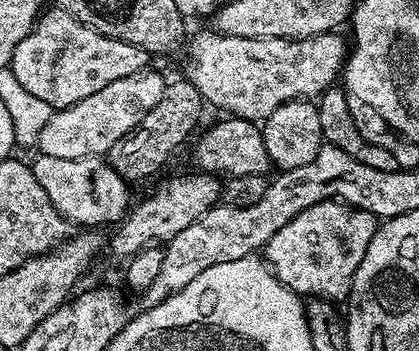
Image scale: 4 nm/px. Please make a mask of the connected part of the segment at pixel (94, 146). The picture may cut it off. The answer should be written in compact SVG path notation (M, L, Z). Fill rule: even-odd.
M152 71L130 74L130 78L118 78L118 82L110 82L110 86L98 90L98 94L90 94L90 98L82 98L69 108L53 111L50 122L42 126L42 134L35 143L39 155L71 160L87 156L103 157L115 144L131 136L142 118L154 110L166 80Z

